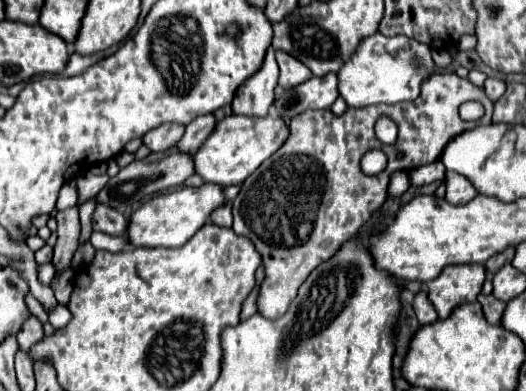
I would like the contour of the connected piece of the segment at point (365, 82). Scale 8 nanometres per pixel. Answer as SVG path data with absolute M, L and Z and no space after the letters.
M374 34L368 36L366 40L362 40L362 44L358 46L358 50L354 52L354 56L350 58L350 62L346 62L342 66L342 70L338 72L338 90L340 96L346 100L346 104L350 108L364 108L364 106L372 106L372 104L398 104L398 102L412 102L418 98L420 94L420 86L426 78L430 78L436 72L434 60L432 60L432 50L430 46L412 40L408 36L384 36L384 34Z

